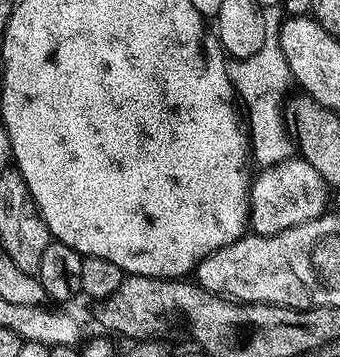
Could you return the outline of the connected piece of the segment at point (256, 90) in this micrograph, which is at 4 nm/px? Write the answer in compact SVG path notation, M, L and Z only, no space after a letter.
M266 44L256 55L243 61L232 61L229 73L231 86L245 111L245 130L249 135L249 154L254 165L256 162L259 168L276 166L292 157L293 139L287 131L283 107L287 85L290 87L293 79L281 48L278 44Z

